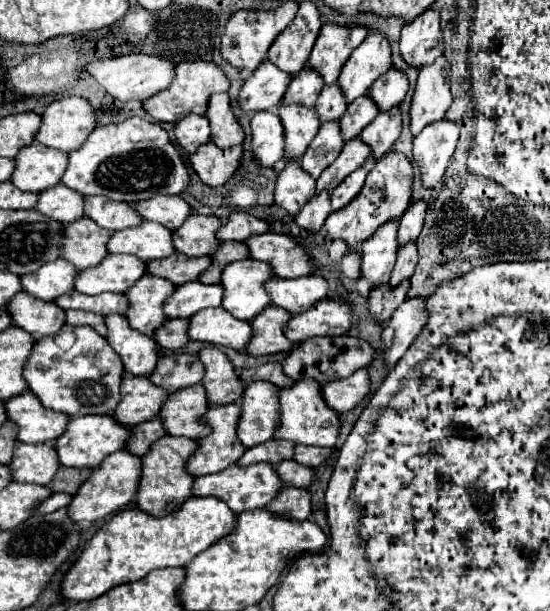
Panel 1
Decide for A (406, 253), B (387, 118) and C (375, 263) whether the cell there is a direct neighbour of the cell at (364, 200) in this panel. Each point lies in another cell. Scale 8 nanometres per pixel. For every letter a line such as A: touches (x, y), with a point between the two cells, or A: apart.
A: apart
B: touches (382, 156)
C: touches (379, 227)

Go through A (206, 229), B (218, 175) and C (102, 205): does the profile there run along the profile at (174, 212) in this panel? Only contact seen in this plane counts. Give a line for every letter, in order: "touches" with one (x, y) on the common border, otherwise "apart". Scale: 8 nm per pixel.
A: touches (182, 223)
B: apart
C: touches (138, 212)

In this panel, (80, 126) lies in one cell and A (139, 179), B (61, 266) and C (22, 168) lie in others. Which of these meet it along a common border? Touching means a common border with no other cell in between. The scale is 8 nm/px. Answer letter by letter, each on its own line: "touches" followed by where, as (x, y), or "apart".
A: touches (84, 142)
B: apart
C: touches (51, 146)

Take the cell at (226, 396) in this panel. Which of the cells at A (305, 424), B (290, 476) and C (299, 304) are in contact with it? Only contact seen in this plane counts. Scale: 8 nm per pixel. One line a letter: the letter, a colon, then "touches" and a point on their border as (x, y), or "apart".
A: apart
B: apart
C: apart

